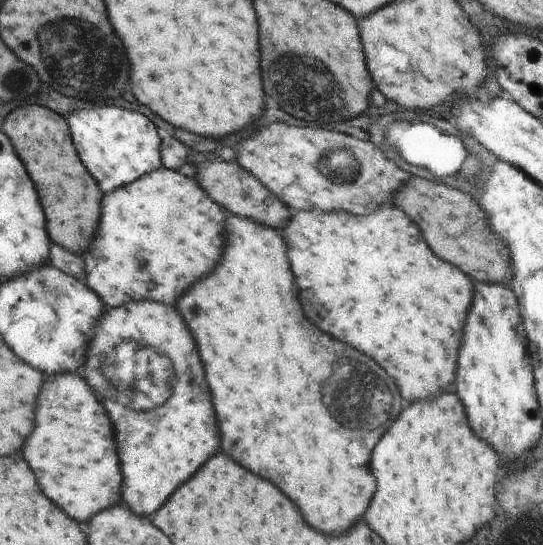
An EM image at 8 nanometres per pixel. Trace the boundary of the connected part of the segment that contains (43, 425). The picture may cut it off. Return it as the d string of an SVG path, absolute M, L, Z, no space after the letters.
M63 373L63 374L50 374L45 377L45 382L41 387L40 397L38 397L38 409L36 409L36 425L34 425L34 431L32 435L26 439L26 447L22 449L22 455L24 459L30 463L34 477L40 484L40 487L58 507L62 507L66 511L66 515L70 515L72 519L78 521L78 523L85 526L89 520L93 518L98 512L111 508L114 505L122 503L121 499L121 487L123 484L123 475L121 474L120 460L117 452L117 445L115 442L115 433L113 430L113 423L107 411L104 411L105 407L98 401L94 390L90 388L88 382L82 377L80 373Z

